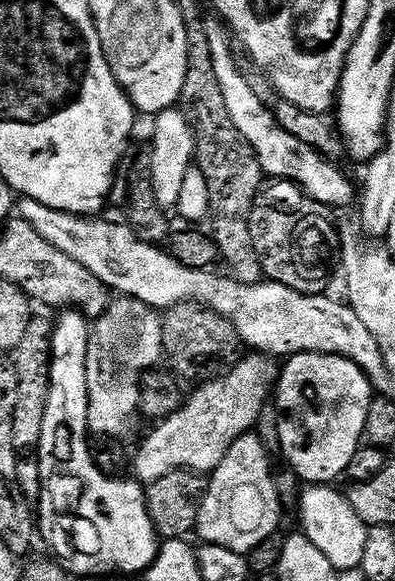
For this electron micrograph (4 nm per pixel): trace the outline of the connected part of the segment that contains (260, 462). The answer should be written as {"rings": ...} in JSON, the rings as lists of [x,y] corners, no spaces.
{"rings":[[[248,434],[237,438],[221,464],[208,479],[207,493],[199,502],[198,518],[195,529],[203,544],[223,546],[234,553],[248,555],[261,542],[268,540],[278,533],[278,526],[281,522],[281,512],[285,510],[280,502],[280,495],[277,494],[276,483],[273,482],[271,474],[272,459],[269,458],[269,450],[261,446],[255,434]]]}

